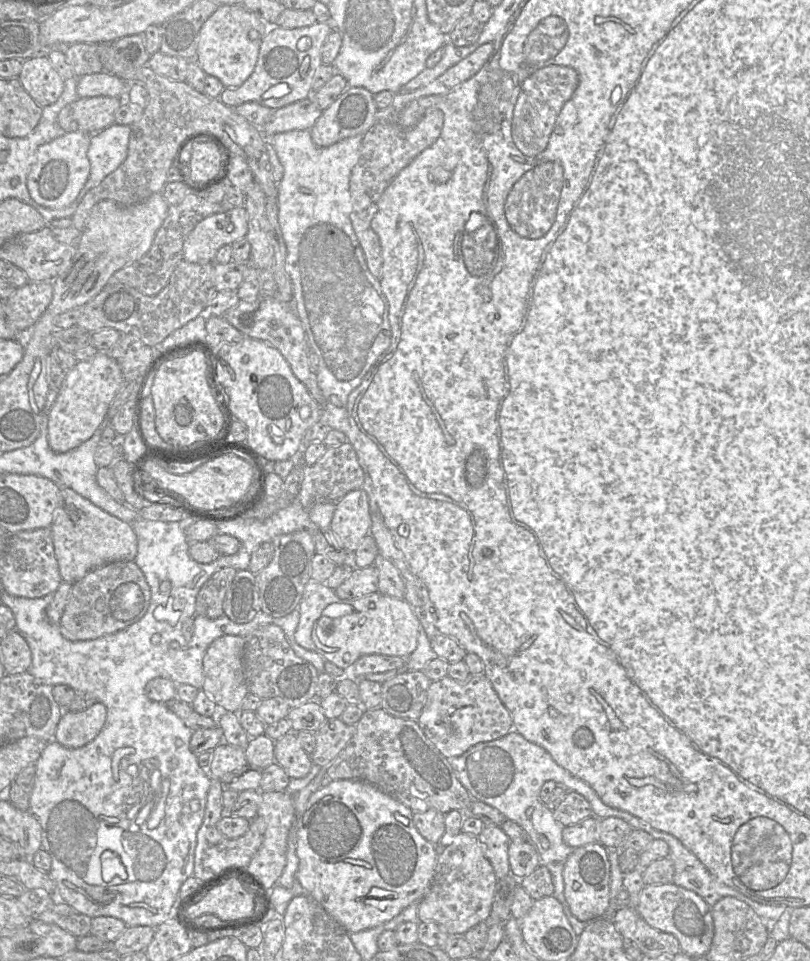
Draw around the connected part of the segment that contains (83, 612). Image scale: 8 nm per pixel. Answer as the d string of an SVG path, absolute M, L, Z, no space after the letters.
M134 561L109 562L88 572L72 585L70 599L58 624L70 641L100 638L121 631L139 621L150 604L150 587Z

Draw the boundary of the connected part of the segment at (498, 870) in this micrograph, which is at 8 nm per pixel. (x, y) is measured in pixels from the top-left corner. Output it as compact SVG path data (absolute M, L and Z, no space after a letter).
M485 826L477 838L484 848L485 856L493 867L495 876L499 879L510 874L508 859L510 839L501 827Z

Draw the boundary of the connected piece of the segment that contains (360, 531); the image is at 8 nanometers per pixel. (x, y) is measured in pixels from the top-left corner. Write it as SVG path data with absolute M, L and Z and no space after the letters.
M363 488L350 491L335 503L330 529L342 547L353 554L371 529L371 510Z

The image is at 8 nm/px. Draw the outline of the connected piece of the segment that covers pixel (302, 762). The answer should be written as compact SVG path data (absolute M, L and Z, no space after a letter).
M290 732L275 741L274 759L291 779L304 778L313 762L300 745L295 732Z

